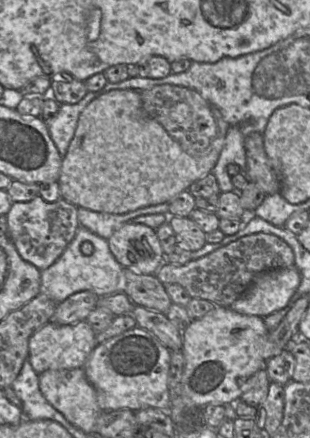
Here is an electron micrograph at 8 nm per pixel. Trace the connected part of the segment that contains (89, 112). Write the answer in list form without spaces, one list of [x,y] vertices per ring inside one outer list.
[[[132,89],[109,91],[91,101],[80,113],[58,178],[62,199],[76,207],[95,212],[126,214],[139,208],[169,203],[182,191],[188,190],[191,184],[212,172],[224,147],[228,130],[220,110],[211,104],[217,134],[209,147],[199,154],[189,154],[161,124],[146,113],[140,92]]]

